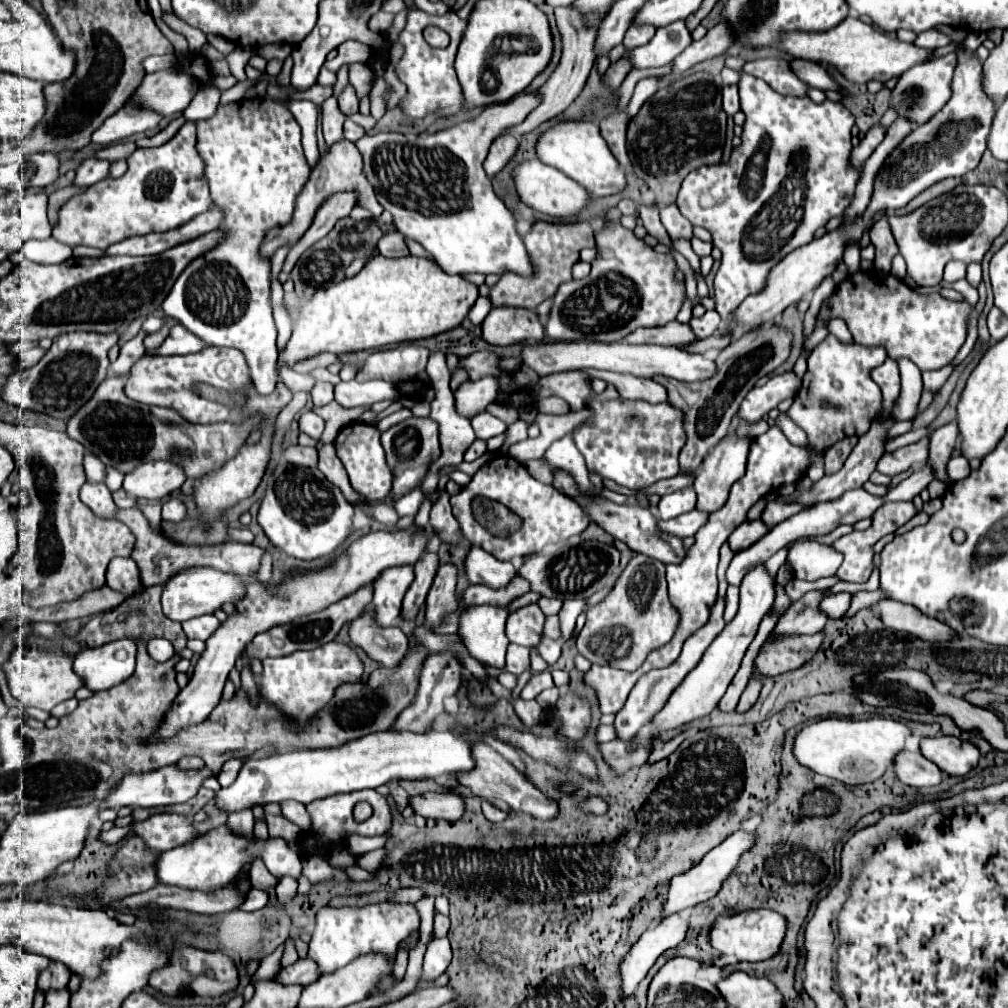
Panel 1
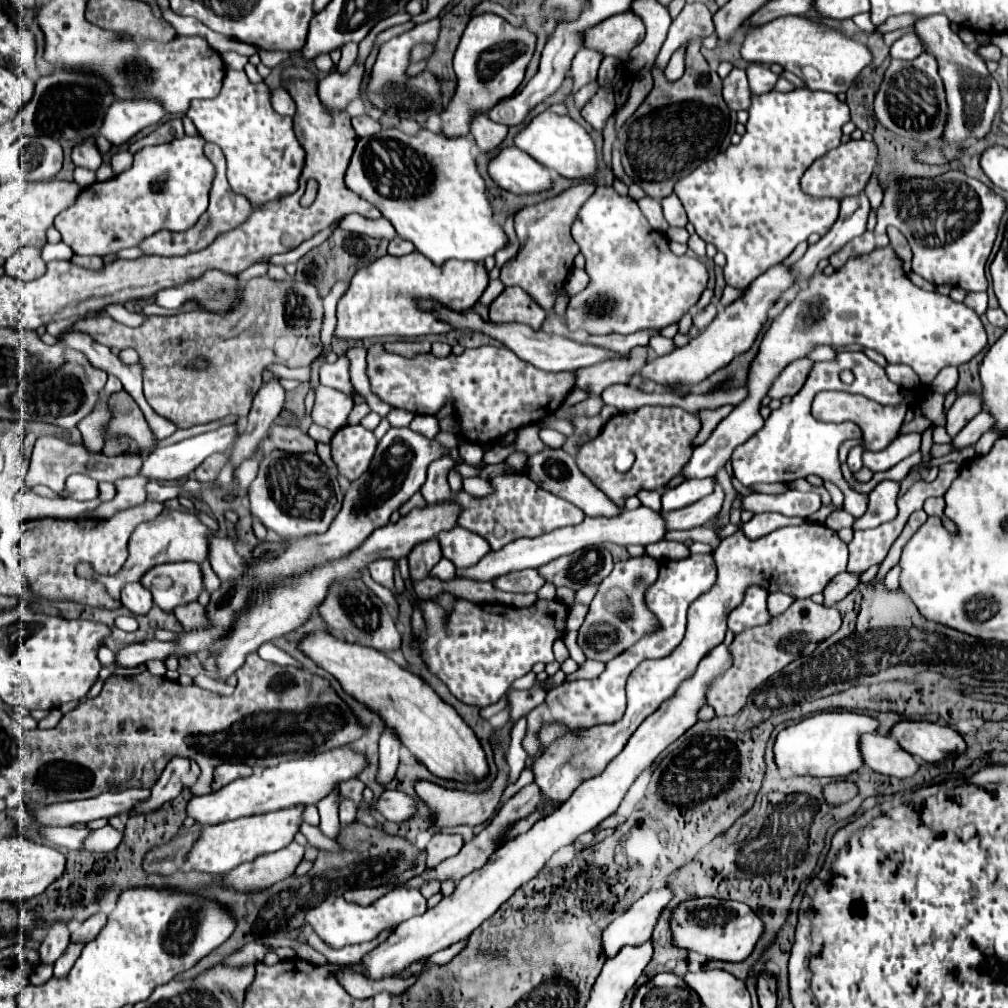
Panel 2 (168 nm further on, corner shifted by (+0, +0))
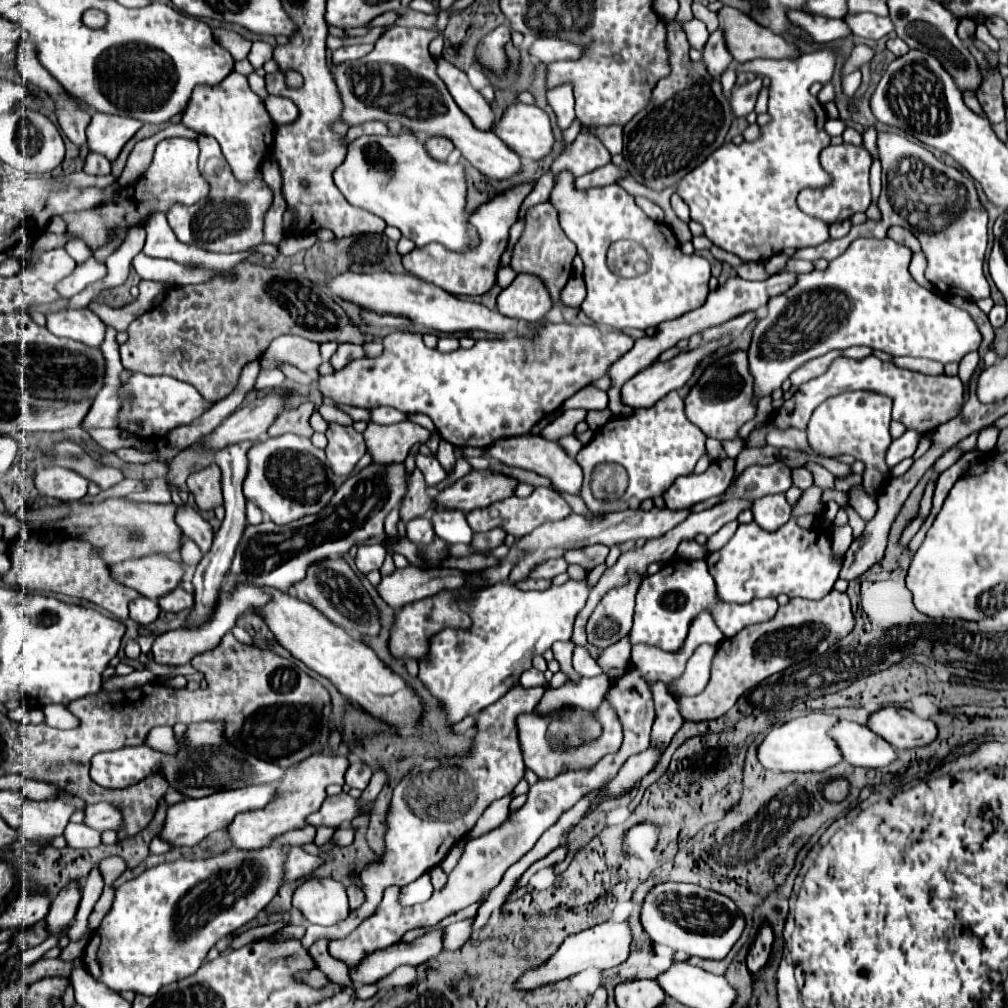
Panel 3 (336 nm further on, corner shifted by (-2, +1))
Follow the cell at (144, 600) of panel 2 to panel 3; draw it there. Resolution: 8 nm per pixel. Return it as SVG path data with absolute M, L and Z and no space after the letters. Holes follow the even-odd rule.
M138 598L130 604L130 618L142 626L152 624L158 618L158 602L156 600L148 600L148 598Z

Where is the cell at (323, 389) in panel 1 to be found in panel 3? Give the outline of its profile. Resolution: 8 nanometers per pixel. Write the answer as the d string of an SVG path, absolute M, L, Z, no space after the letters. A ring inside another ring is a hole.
M344 342L344 344L338 344L338 350L336 350L334 356L332 356L332 366L334 366L334 370L340 370L340 368L344 368L348 362L352 362L354 358L364 358L364 356L366 356L364 346Z

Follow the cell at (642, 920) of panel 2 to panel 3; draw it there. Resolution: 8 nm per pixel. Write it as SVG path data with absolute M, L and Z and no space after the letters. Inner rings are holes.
M618 922L618 924L598 924L598 926L588 928L584 932L570 934L548 960L544 960L536 968L526 970L514 982L514 990L530 992L530 990L536 990L536 988L542 988L542 986L548 986L548 984L560 982L560 980L566 980L566 978L570 978L574 974L580 974L582 970L588 970L588 968L606 970L606 968L618 966L618 964L622 964L628 958L630 942L632 942L632 936L630 936L630 928L628 928L626 922Z

